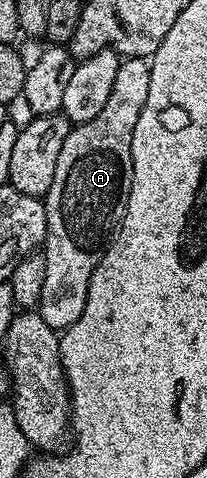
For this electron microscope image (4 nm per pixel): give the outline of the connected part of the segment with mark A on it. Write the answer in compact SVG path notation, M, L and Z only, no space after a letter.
M124 58L117 69L113 89L109 92L109 101L105 101L101 113L97 113L93 121L72 126L69 137L65 137L65 145L61 145L57 169L53 172L53 185L49 185L49 193L45 196L47 237L41 251L45 257L45 281L41 284L37 308L45 325L49 325L56 333L66 331L75 324L77 317L81 317L93 269L97 269L103 252L123 217L123 210L127 207L127 194L131 188L133 173L133 129L137 125L141 109L145 109L145 97L149 97L150 76L151 64L147 59Z

